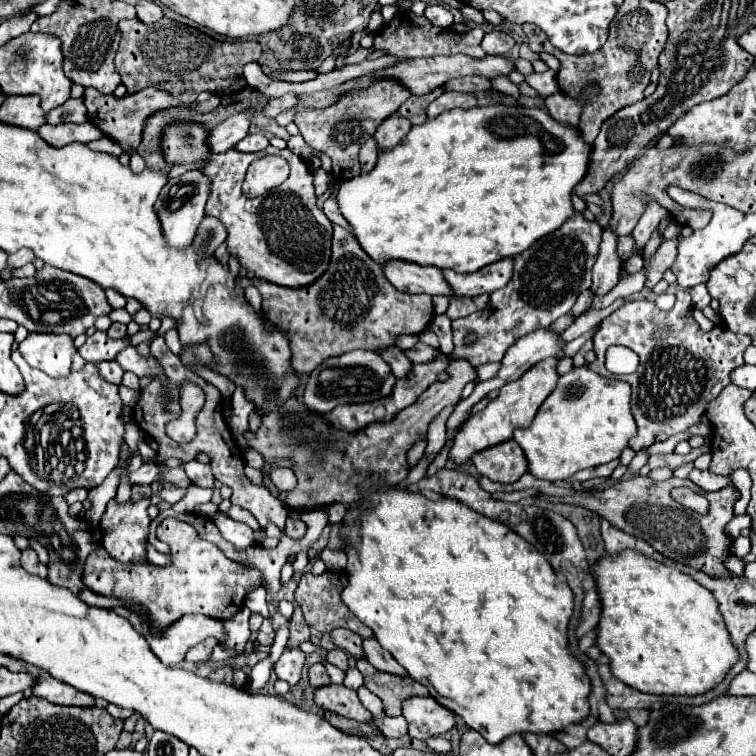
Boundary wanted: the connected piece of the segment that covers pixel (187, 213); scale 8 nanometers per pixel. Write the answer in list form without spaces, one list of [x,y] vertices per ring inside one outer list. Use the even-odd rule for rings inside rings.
[[[201,169],[187,171],[167,183],[167,187],[161,191],[161,197],[155,203],[155,211],[159,213],[163,235],[171,247],[185,249],[197,235],[197,227],[205,217],[205,203],[211,195],[211,179],[203,175]]]

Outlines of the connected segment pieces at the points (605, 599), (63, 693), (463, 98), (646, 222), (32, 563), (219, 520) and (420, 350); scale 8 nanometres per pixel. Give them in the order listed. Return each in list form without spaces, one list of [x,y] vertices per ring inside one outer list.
[[[625,551],[625,553],[619,553],[619,555],[613,555],[613,557],[605,557],[601,559],[597,565],[595,565],[595,573],[597,573],[597,585],[599,585],[599,595],[601,595],[601,603],[603,603],[603,615],[599,619],[599,637],[597,637],[597,645],[599,649],[611,659],[611,671],[613,675],[623,681],[625,685],[641,691],[641,693],[651,693],[651,695],[689,695],[689,697],[697,697],[697,695],[703,695],[711,689],[715,689],[723,679],[725,675],[729,673],[729,669],[739,661],[739,651],[733,647],[731,643],[731,635],[725,627],[725,621],[723,621],[723,615],[719,613],[719,607],[717,607],[717,599],[715,595],[705,589],[703,585],[699,585],[697,581],[693,581],[687,573],[675,569],[675,567],[667,567],[667,565],[661,565],[637,551]]]
[[[41,673],[41,675],[43,677],[33,687],[33,693],[37,697],[43,697],[55,705],[81,705],[81,707],[93,707],[95,705],[95,697],[91,697],[83,691],[77,691],[75,687],[61,683],[61,681],[53,679],[51,675],[45,675],[45,673]]]
[[[447,91],[443,93],[441,97],[437,97],[429,109],[427,109],[427,117],[433,119],[437,117],[439,113],[443,111],[449,111],[449,109],[455,109],[455,107],[463,107],[463,109],[471,109],[477,105],[477,99],[475,95],[469,95],[469,93],[457,93],[457,91]]]
[[[647,201],[647,203],[645,203],[645,211],[643,211],[637,227],[635,227],[633,233],[631,233],[631,235],[635,237],[639,249],[643,249],[643,245],[649,241],[651,233],[659,227],[661,219],[665,219],[667,215],[669,215],[667,209],[663,209],[659,203],[655,203],[655,201]]]
[[[23,549],[21,551],[21,567],[25,567],[31,575],[39,575],[39,577],[47,577],[47,567],[43,563],[39,563],[37,553],[33,549]]]
[[[217,511],[211,519],[213,519],[213,523],[217,523],[221,535],[223,535],[227,541],[231,541],[237,549],[243,549],[243,547],[249,547],[251,543],[255,543],[253,529],[247,527],[245,523],[237,523],[237,521],[225,517],[225,515],[219,513],[219,511]]]
[[[417,341],[413,349],[405,351],[405,355],[407,355],[413,363],[429,363],[431,359],[435,359],[435,355],[439,355],[439,351],[433,349],[431,345],[425,345],[425,343]]]

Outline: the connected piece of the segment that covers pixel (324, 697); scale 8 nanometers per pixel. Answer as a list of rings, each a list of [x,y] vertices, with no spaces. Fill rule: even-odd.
[[[327,685],[317,689],[315,703],[325,711],[333,711],[337,715],[343,715],[359,723],[367,723],[371,719],[371,713],[361,705],[357,691],[345,685]]]

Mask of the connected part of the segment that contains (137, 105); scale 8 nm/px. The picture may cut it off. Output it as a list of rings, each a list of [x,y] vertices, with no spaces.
[[[147,87],[135,95],[127,95],[127,97],[113,97],[113,95],[103,95],[95,89],[85,89],[83,93],[83,103],[87,107],[87,117],[91,123],[95,123],[95,127],[99,127],[105,135],[109,135],[111,139],[115,139],[123,149],[125,153],[129,153],[129,149],[137,149],[139,143],[141,143],[141,135],[143,135],[143,125],[147,121],[147,117],[151,117],[155,111],[163,111],[163,109],[173,109],[173,107],[191,107],[195,111],[201,111],[201,113],[209,113],[213,109],[217,109],[217,97],[211,97],[203,103],[195,101],[195,103],[183,103],[175,97],[171,97],[167,91],[163,89],[155,89],[155,87]]]

